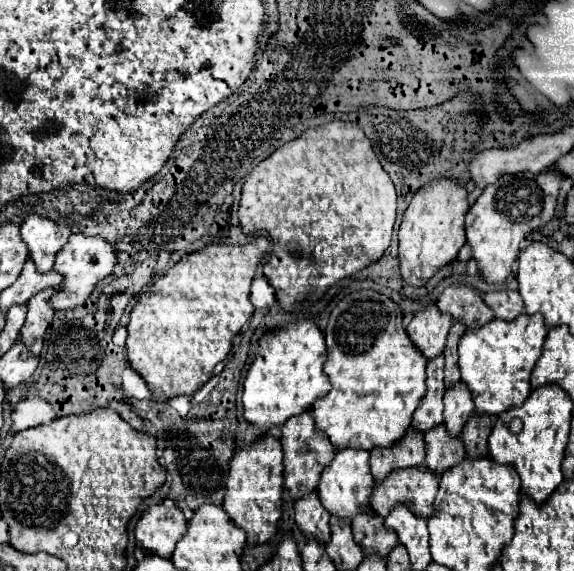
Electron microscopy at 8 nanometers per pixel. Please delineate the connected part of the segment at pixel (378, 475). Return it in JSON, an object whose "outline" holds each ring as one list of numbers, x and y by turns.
{"outline":[[408,429,400,441,392,447,380,447,370,451,370,467,376,481,382,481,388,473,402,467,414,467,424,463,424,433]]}

